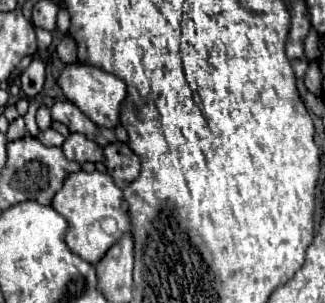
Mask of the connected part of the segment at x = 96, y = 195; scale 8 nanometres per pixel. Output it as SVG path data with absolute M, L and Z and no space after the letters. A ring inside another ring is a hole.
M99 171L71 173L53 197L51 207L69 223L69 229L65 233L67 247L91 265L95 265L123 233L133 229L123 209L123 191L113 183L109 175Z

